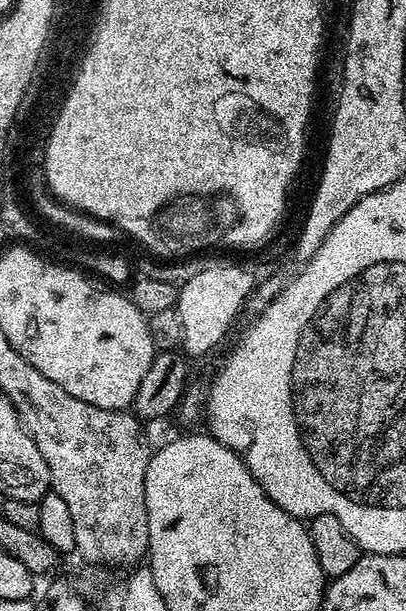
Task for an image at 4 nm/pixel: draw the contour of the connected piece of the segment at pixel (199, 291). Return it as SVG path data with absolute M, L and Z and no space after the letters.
M212 264L209 268L200 268L188 281L178 288L175 310L182 324L182 348L192 356L204 356L207 352L212 352L224 340L224 335L232 328L232 323L236 320L236 315L243 310L244 304L249 303L254 291L254 279L244 268L239 268L236 264Z

